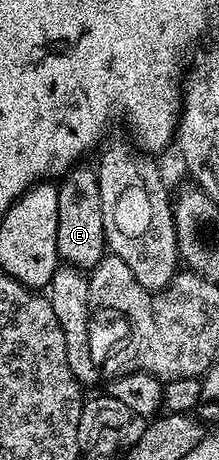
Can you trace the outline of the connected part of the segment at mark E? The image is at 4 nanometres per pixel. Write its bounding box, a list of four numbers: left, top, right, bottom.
[57,163,108,271]

